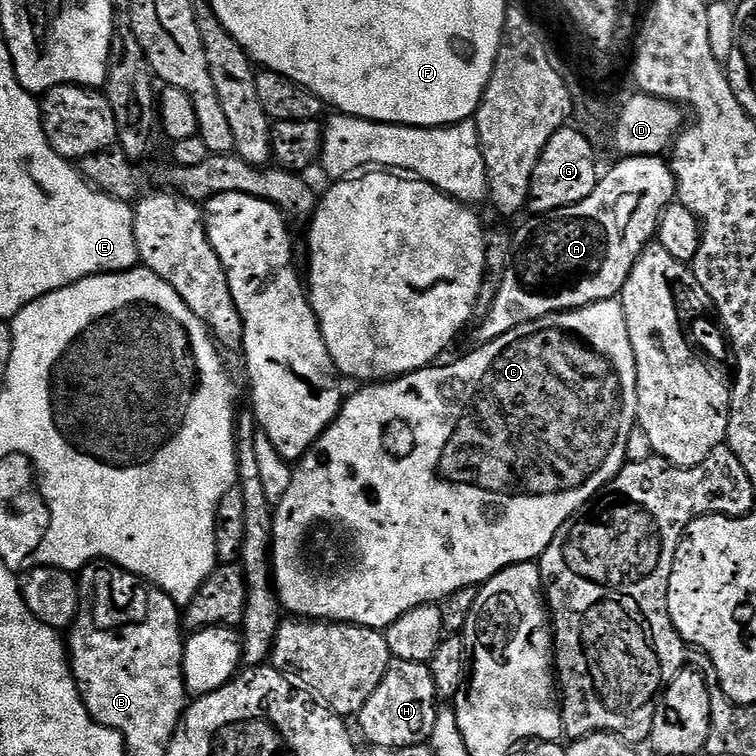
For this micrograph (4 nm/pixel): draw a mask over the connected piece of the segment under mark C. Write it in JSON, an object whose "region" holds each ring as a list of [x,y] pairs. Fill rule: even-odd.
{"region":[[[619,299],[588,304],[571,312],[555,312],[546,318],[526,322],[502,334],[502,338],[494,338],[494,342],[473,349],[469,356],[453,364],[441,363],[405,376],[383,382],[368,382],[357,387],[360,389],[341,403],[340,413],[299,460],[298,467],[292,473],[290,490],[275,501],[272,513],[270,571],[276,597],[280,599],[280,607],[285,613],[312,622],[361,624],[364,628],[377,630],[389,628],[398,618],[402,618],[402,614],[406,614],[406,610],[414,610],[423,604],[436,604],[471,584],[482,586],[491,576],[497,576],[503,568],[509,568],[512,564],[535,561],[546,546],[550,546],[560,527],[620,473],[628,460],[628,439],[638,421],[636,359]],[[543,420],[552,420],[552,449],[545,456],[536,452],[540,444],[532,440],[532,432],[543,430]],[[479,504],[488,511],[492,520],[472,520],[476,516],[472,508]]]}

